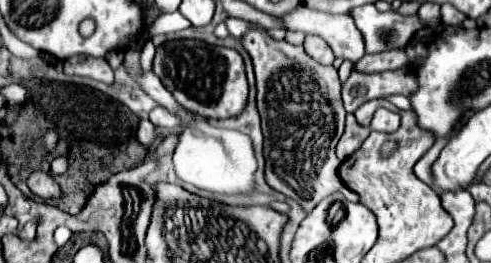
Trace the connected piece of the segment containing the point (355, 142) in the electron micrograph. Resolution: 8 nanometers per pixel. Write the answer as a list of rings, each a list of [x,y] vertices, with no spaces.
[[[348,114],[346,116],[346,132],[342,134],[342,138],[340,138],[338,146],[336,146],[336,156],[340,160],[346,160],[348,156],[352,156],[362,146],[366,136],[368,136],[368,128],[362,128],[356,122],[354,114]]]

